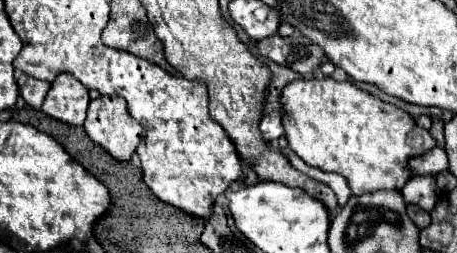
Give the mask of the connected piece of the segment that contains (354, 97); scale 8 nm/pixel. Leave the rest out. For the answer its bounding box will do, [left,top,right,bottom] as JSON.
[279,77,435,195]

